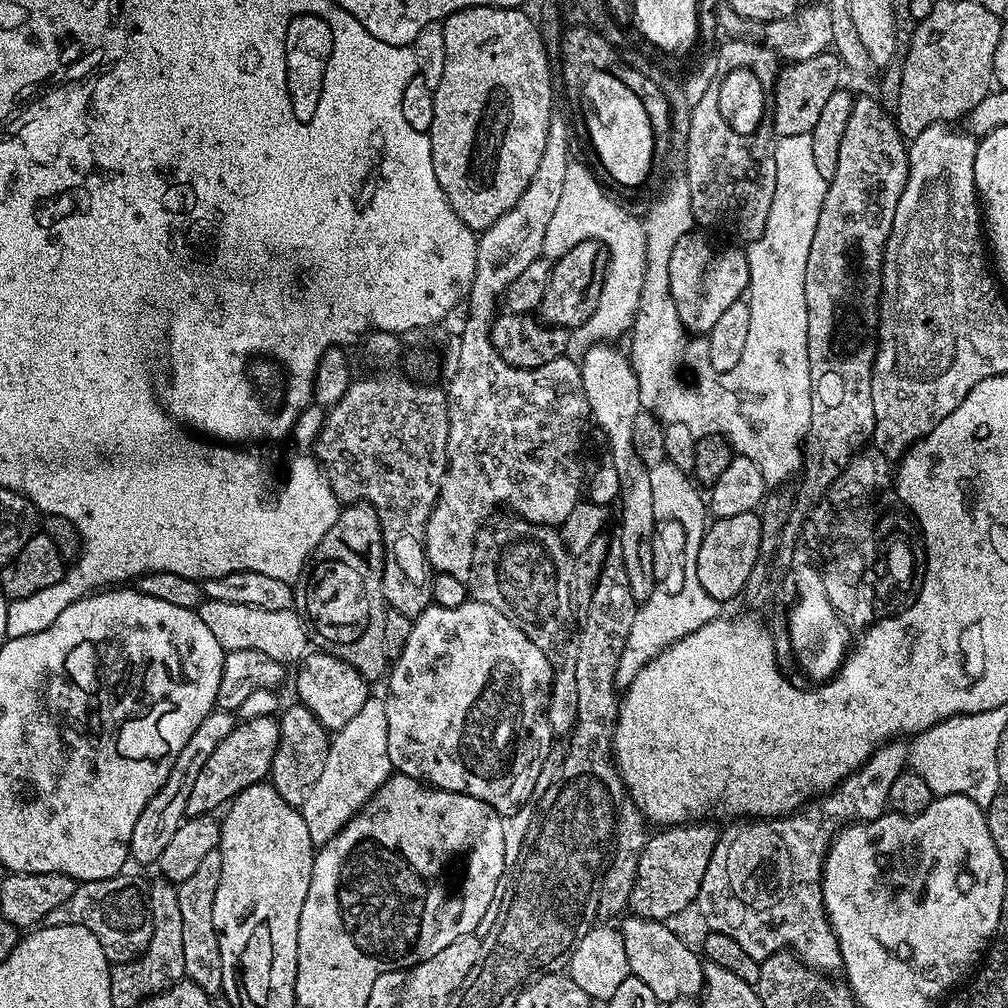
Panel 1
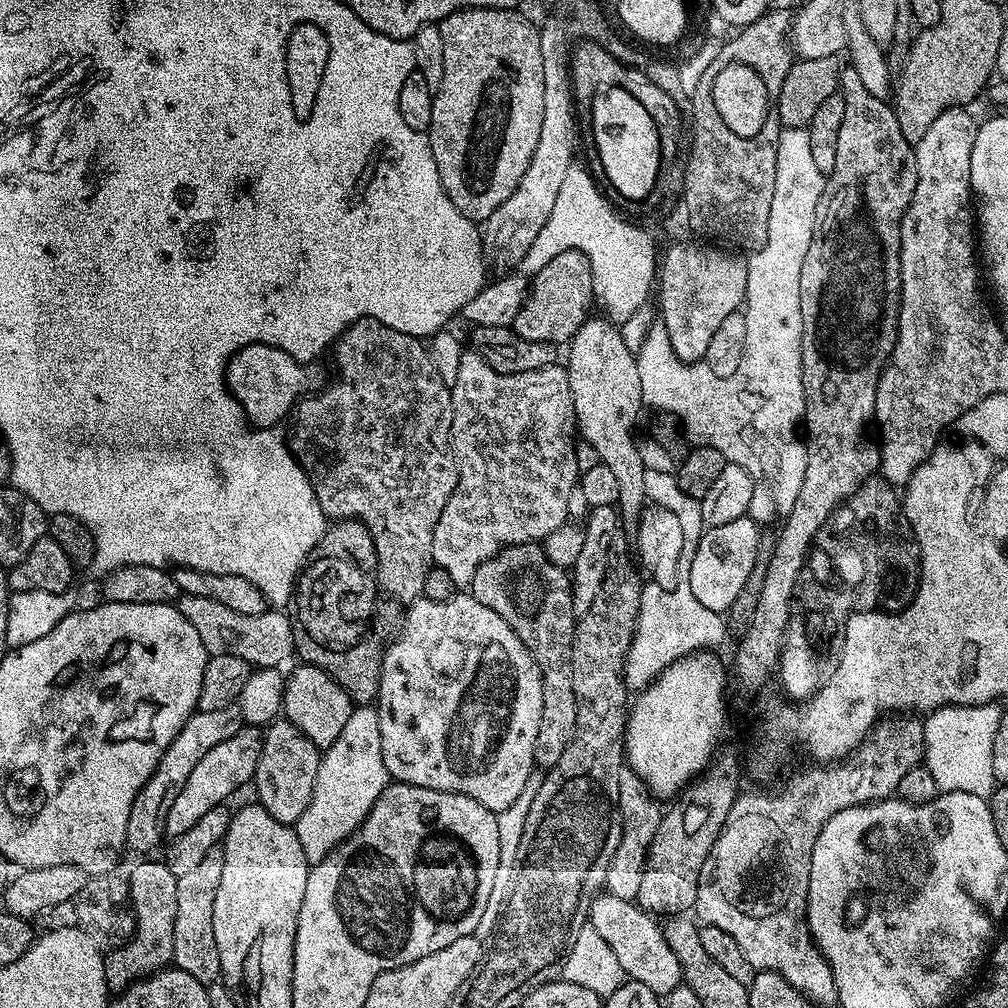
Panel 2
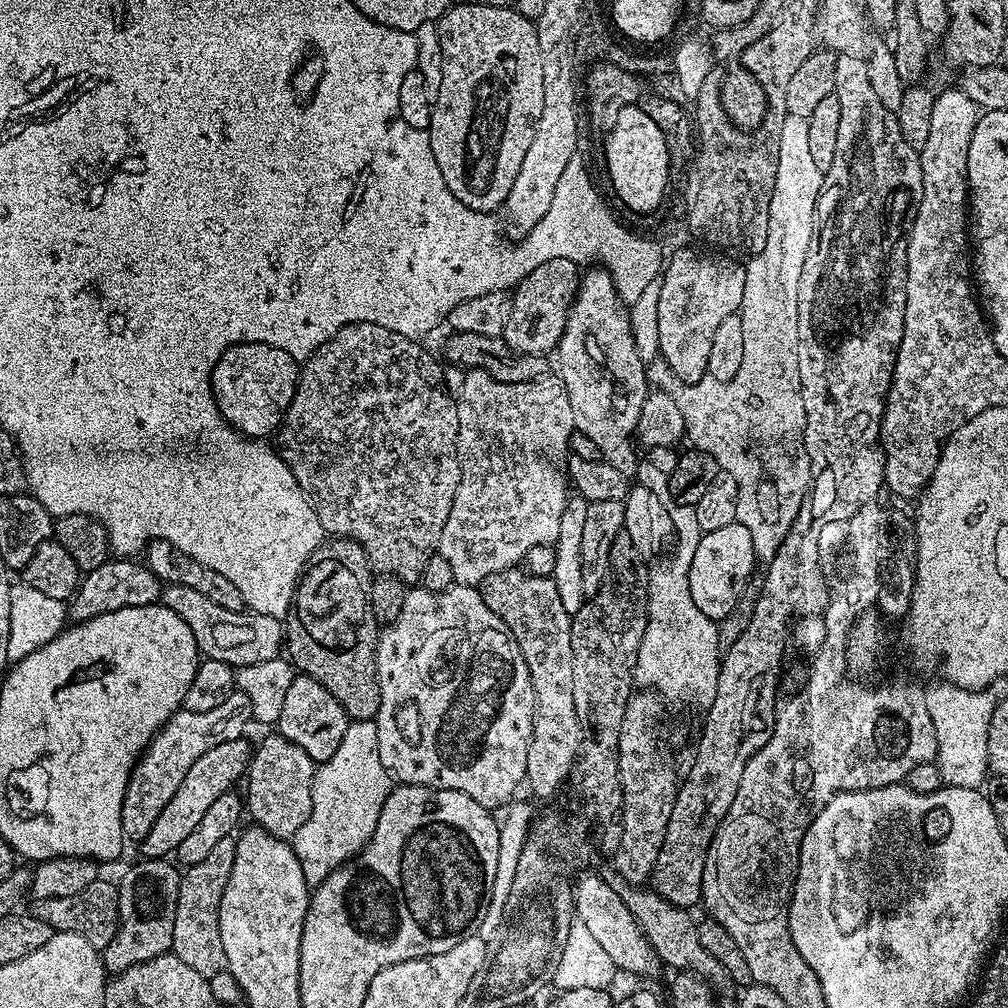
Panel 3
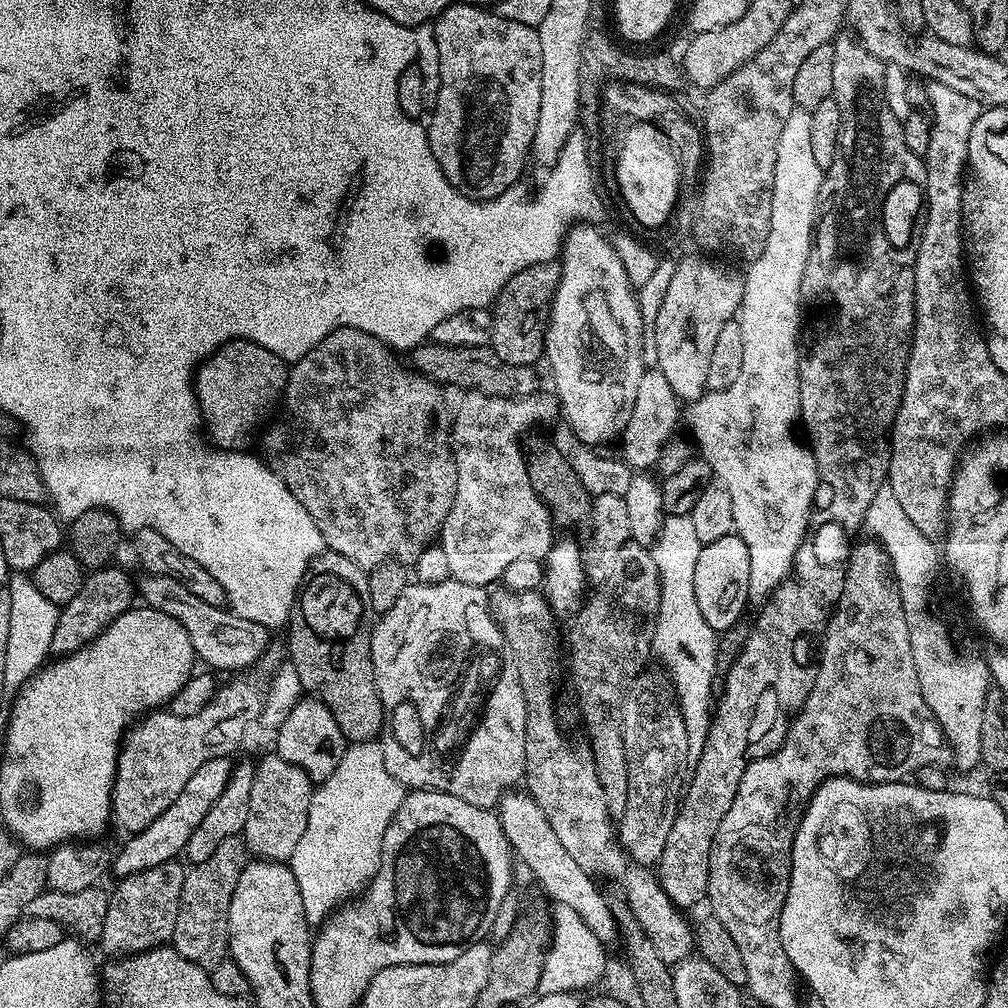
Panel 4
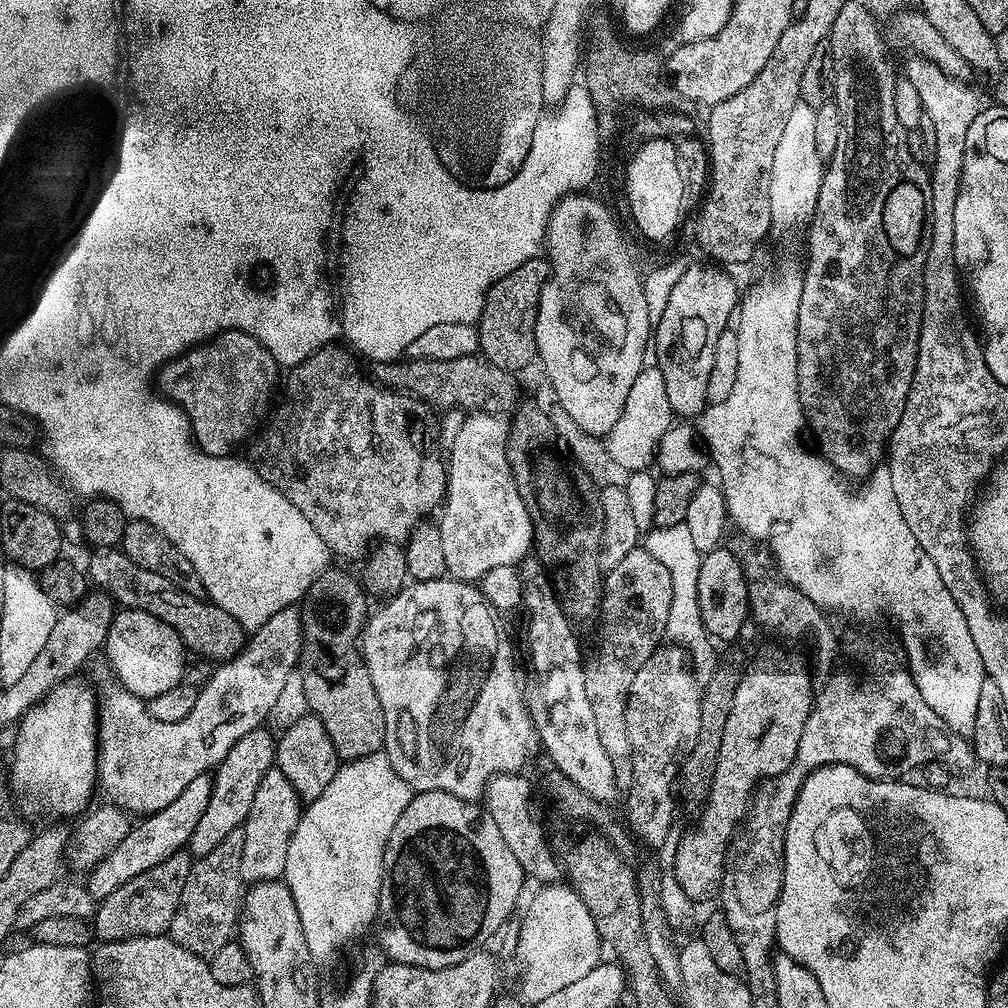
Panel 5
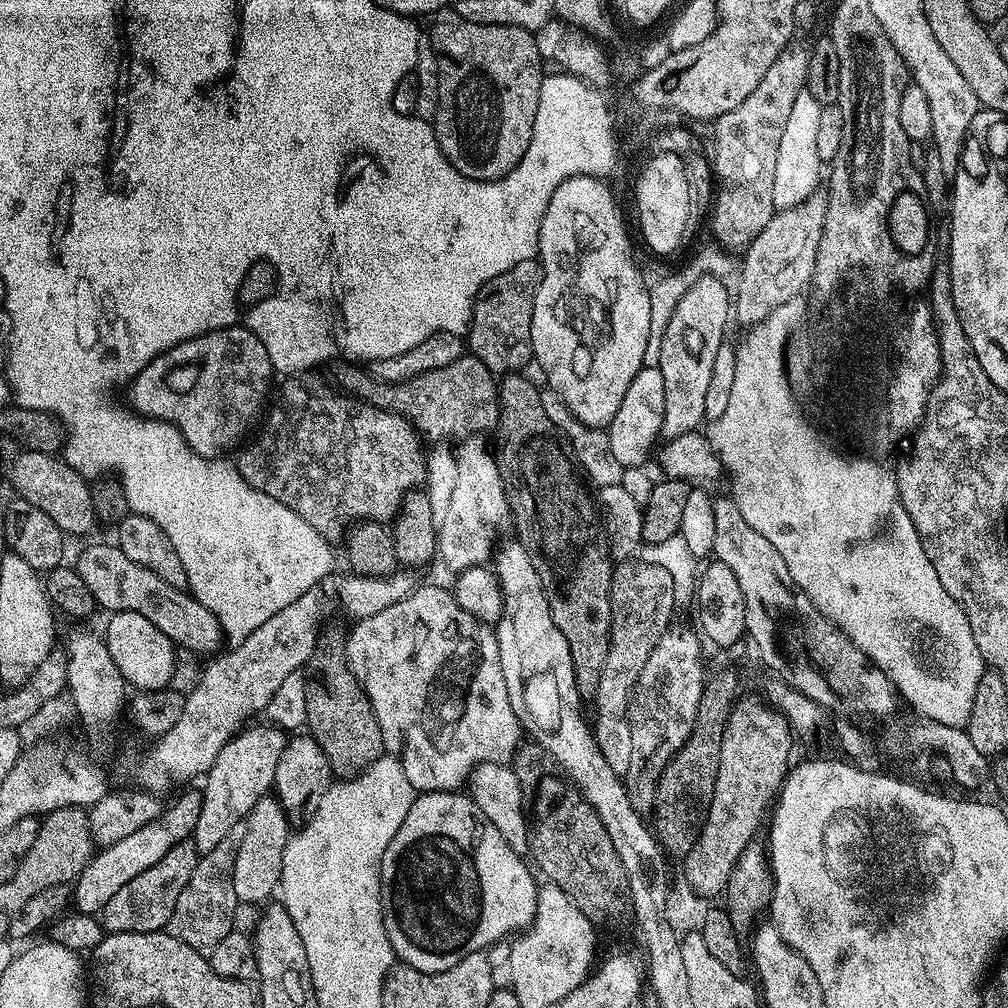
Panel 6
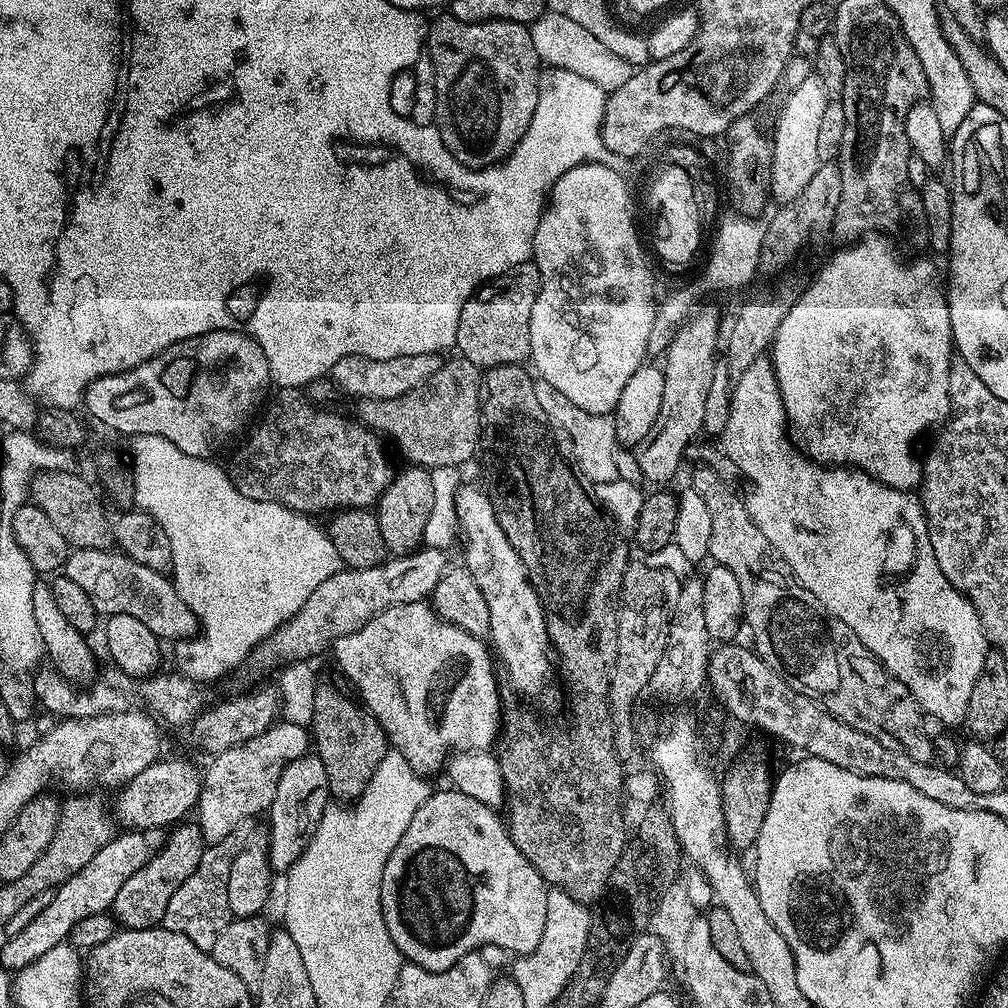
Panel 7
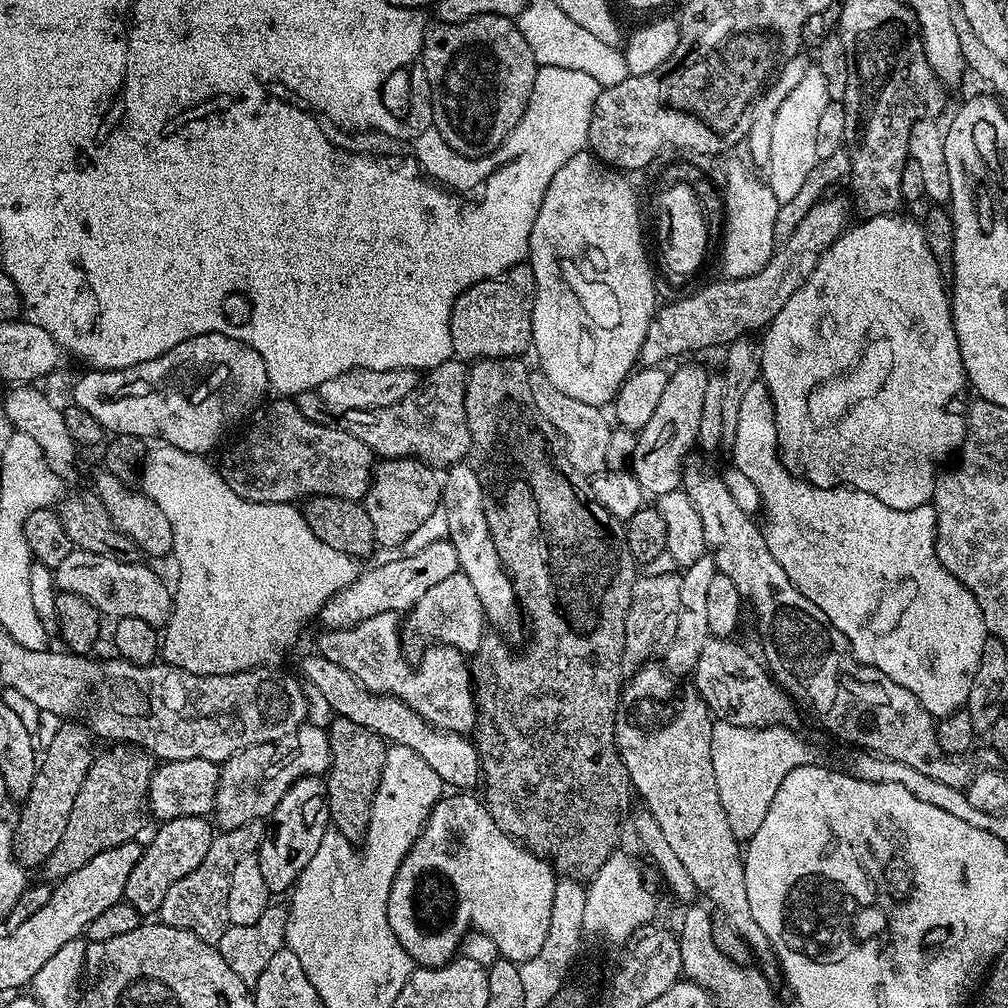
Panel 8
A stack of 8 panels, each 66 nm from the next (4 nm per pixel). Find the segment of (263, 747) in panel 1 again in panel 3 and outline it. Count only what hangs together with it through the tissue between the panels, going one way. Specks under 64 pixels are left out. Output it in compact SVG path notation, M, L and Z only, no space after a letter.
M241 738L222 742L214 750L206 750L194 766L190 766L182 786L178 786L178 794L170 798L170 802L163 808L160 820L154 822L150 834L142 841L144 848L143 855L148 858L164 858L175 853L178 846L182 846L183 840L190 835L190 830L198 826L198 818L203 818L206 810L210 810L210 805L214 803L216 796L221 796L225 790L233 787L232 780L241 779L242 774L248 771L248 761L250 759L250 744L248 748L247 739Z

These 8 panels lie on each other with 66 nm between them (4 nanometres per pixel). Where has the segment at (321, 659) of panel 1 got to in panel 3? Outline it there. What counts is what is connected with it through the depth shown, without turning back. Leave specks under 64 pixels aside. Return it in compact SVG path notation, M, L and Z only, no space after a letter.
M296 674L283 699L282 712L278 723L279 735L284 736L294 746L300 746L317 765L334 758L334 750L342 746L342 734L346 734L350 717L322 682L303 674Z

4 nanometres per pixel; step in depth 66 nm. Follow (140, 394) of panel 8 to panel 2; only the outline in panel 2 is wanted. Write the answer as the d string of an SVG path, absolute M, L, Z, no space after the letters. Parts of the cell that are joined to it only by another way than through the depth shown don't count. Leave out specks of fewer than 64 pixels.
M251 344L238 350L229 360L226 383L228 391L239 402L245 416L255 427L275 429L279 420L286 419L285 421L287 421L289 419L294 405L305 395L304 368L305 365L290 354L286 354L286 350L278 350L269 344Z

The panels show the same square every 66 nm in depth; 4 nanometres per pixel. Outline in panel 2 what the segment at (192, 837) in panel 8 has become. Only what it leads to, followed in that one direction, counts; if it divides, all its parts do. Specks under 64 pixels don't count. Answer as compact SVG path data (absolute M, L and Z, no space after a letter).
M144 858L132 872L128 880L130 907L136 917L134 935L123 941L112 953L104 956L104 977L109 993L119 994L130 985L138 983L144 977L161 971L173 963L174 954L174 914L178 910L178 886L176 875L167 863Z

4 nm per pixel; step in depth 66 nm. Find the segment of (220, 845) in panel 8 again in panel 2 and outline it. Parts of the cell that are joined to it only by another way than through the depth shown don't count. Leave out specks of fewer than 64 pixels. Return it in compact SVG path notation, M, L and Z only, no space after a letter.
M218 846L202 858L202 863L186 874L176 877L178 886L178 910L174 914L175 967L182 969L190 978L198 978L205 986L221 979L218 942L214 942L214 898L218 898L218 885L222 883L224 849Z

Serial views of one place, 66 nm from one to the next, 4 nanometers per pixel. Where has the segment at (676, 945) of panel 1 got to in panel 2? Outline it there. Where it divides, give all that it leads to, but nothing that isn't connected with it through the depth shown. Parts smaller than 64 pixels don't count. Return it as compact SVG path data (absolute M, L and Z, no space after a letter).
M600 894L593 900L586 916L587 919L592 919L589 920L590 927L598 930L598 934L602 934L602 939L606 941L606 946L614 950L618 966L622 966L629 981L642 982L642 986L646 986L649 992L661 998L667 998L673 990L681 987L684 970L678 962L678 954L670 950L670 942L666 942L663 927L653 913L644 911L631 900Z

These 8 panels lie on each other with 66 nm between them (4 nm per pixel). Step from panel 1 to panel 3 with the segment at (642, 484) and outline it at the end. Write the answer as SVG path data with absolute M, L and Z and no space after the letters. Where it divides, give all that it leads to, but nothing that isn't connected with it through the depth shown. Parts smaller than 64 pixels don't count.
M603 266L589 268L592 269L588 273L585 271L580 277L580 287L577 288L576 299L573 300L568 311L564 333L554 349L556 364L560 367L558 379L570 398L570 410L574 410L576 432L584 435L600 451L597 453L602 459L610 466L614 466L614 470L619 470L624 476L632 478L638 472L638 469L636 470L637 445L634 443L636 427L642 404L650 391L646 364L638 358L631 334L629 309L620 301L612 275Z

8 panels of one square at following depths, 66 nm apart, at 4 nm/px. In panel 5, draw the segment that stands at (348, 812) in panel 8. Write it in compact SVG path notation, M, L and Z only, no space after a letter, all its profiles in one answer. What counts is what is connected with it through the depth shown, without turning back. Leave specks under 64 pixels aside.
M332 571L321 572L302 597L304 637L298 673L305 691L307 711L319 718L322 726L326 726L326 734L330 736L330 742L334 744L337 756L341 761L347 762L383 749L386 722L382 714L382 706L378 702L378 694L374 694L370 674L364 665L364 657L360 654L360 634L364 630L364 621L370 615L369 597L355 575L347 576L344 572Z

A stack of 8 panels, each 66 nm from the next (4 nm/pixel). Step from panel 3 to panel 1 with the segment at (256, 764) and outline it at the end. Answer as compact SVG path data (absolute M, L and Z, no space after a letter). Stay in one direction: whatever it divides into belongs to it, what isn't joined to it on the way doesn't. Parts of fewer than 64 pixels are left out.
M293 702L284 713L278 716L280 737L276 748L272 750L272 770L270 783L278 790L278 794L288 804L303 805L306 794L318 782L322 774L322 766L326 766L326 754L330 747L330 732L314 718L314 714L306 705Z

